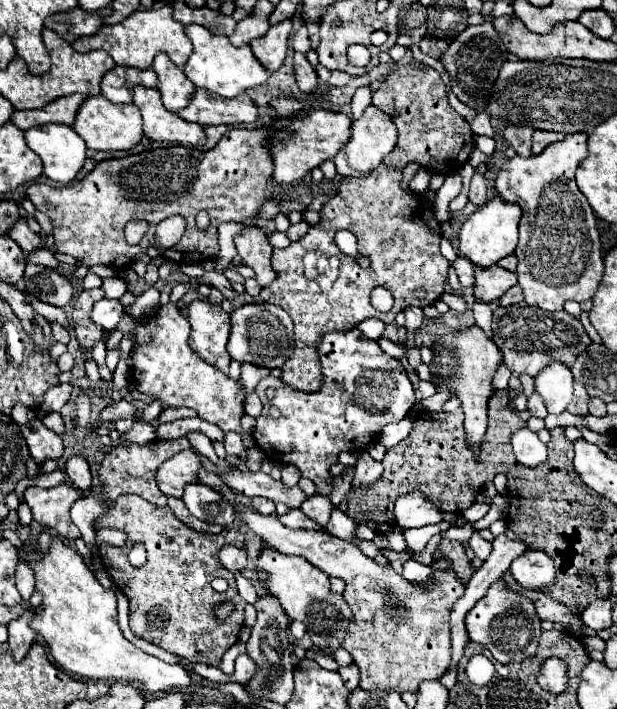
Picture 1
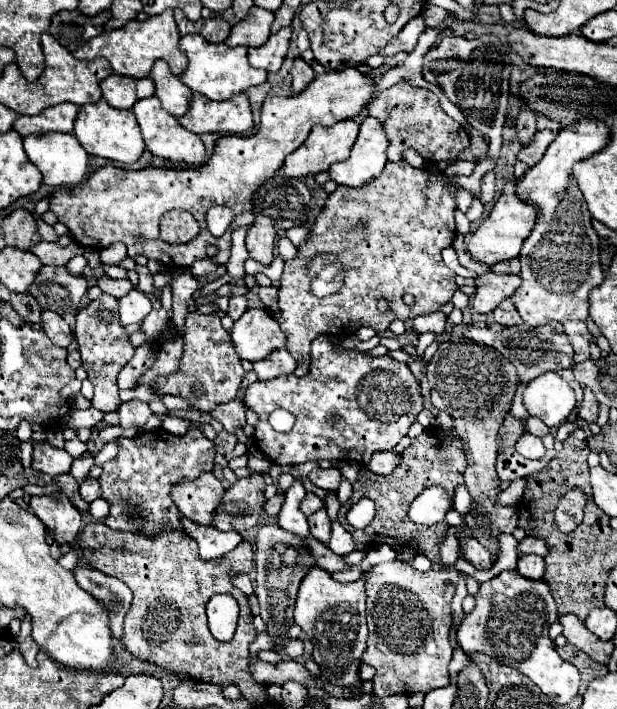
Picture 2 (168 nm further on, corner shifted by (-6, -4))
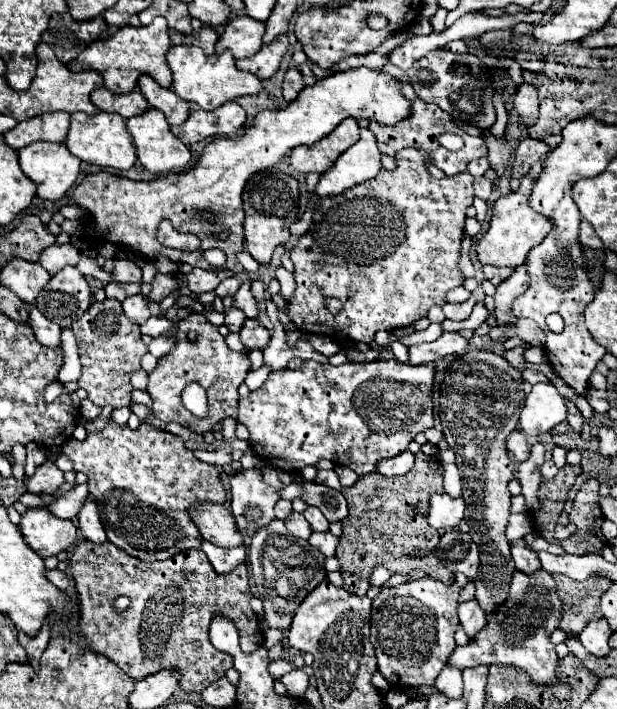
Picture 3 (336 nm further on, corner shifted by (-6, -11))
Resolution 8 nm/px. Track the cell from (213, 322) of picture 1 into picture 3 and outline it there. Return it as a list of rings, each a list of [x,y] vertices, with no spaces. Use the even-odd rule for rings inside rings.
[[[194,313],[188,319],[182,319],[178,323],[178,345],[172,349],[172,353],[162,357],[158,361],[156,369],[148,375],[148,389],[146,391],[152,397],[152,413],[158,419],[162,419],[164,423],[176,421],[180,425],[188,425],[196,433],[206,433],[220,419],[236,417],[236,413],[238,413],[238,387],[244,383],[244,377],[246,377],[248,371],[250,371],[248,355],[232,351],[226,345],[224,337],[220,335],[218,327],[212,325],[210,321],[206,321],[202,315]],[[190,331],[196,333],[196,341],[188,339]],[[192,381],[198,381],[208,393],[208,409],[210,409],[210,413],[208,413],[206,421],[204,419],[196,419],[194,415],[190,415],[186,411],[186,407],[182,407],[182,403],[180,403],[182,389]]]

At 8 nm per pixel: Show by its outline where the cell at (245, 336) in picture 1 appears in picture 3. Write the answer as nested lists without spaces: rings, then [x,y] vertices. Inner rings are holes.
[[[246,319],[240,331],[240,339],[244,343],[244,351],[250,353],[254,349],[264,349],[270,343],[270,331],[258,319]]]

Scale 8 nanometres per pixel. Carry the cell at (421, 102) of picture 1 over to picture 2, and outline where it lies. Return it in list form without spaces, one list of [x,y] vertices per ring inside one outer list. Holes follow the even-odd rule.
[[[400,82],[388,90],[378,92],[378,96],[368,104],[368,114],[384,126],[390,162],[402,160],[402,152],[412,148],[426,162],[438,164],[440,160],[454,160],[462,150],[470,146],[468,132],[442,110],[436,94],[426,88],[414,88],[408,82]]]

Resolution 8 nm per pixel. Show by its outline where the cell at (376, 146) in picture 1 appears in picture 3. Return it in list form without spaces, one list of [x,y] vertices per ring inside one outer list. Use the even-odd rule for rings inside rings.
[[[364,127],[360,129],[360,139],[338,157],[332,169],[322,173],[316,193],[320,197],[344,195],[344,191],[352,189],[352,185],[360,185],[364,181],[374,179],[380,169],[382,161],[376,137],[368,127]]]

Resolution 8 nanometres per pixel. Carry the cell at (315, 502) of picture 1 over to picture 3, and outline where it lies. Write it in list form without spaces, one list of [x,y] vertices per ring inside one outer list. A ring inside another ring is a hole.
[[[314,531],[314,533],[310,535],[308,543],[310,543],[312,547],[316,547],[320,553],[332,557],[334,551],[336,551],[336,545],[338,545],[338,537],[334,537],[330,531],[322,531],[322,533]]]

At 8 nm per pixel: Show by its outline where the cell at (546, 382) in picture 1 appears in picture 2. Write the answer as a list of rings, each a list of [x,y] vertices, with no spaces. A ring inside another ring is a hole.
[[[546,372],[528,382],[522,396],[528,414],[540,418],[548,428],[560,426],[576,408],[574,390],[556,372]]]

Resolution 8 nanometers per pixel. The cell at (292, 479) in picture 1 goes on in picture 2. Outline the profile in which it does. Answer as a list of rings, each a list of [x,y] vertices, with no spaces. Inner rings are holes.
[[[296,480],[294,486],[286,492],[286,502],[282,506],[282,512],[278,514],[278,524],[288,530],[288,532],[296,532],[298,536],[308,536],[308,524],[306,524],[306,516],[300,512],[300,504],[296,502],[296,494],[306,494],[304,486]]]

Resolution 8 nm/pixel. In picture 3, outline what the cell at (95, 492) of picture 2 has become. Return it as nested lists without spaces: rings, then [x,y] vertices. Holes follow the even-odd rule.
[[[92,495],[86,497],[80,513],[78,513],[78,527],[84,539],[92,541],[92,543],[104,543],[106,541],[106,533],[104,533],[104,525],[100,523],[100,513],[98,507],[92,499]]]

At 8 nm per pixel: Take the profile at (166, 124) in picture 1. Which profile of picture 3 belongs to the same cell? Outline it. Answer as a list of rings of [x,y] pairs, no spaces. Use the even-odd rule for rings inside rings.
[[[150,107],[148,111],[144,111],[144,115],[136,115],[132,119],[126,121],[128,131],[134,139],[134,147],[136,147],[136,155],[138,161],[152,173],[158,175],[168,175],[168,173],[184,173],[190,169],[190,161],[192,161],[192,153],[188,149],[188,145],[180,143],[180,139],[176,139],[170,131],[168,121],[164,119],[162,111],[156,111],[154,107]]]

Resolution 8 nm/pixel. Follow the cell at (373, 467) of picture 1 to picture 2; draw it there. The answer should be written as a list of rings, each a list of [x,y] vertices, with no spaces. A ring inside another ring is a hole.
[[[384,450],[384,452],[376,452],[372,456],[368,468],[374,474],[392,474],[398,464],[400,464],[400,454],[394,450]]]

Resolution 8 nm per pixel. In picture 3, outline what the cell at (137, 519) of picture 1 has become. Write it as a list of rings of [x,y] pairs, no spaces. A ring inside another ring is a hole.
[[[86,539],[74,545],[68,563],[80,595],[80,625],[86,641],[96,653],[106,655],[132,679],[168,669],[180,671],[180,687],[196,693],[222,679],[232,667],[232,655],[218,653],[208,639],[210,617],[216,613],[236,623],[240,649],[244,653],[256,651],[264,641],[258,619],[250,607],[252,591],[246,563],[228,575],[216,575],[200,549],[188,549],[166,561],[144,563],[124,555],[124,551],[112,547],[108,541],[94,545]],[[118,595],[130,599],[128,611],[112,611],[114,597]]]

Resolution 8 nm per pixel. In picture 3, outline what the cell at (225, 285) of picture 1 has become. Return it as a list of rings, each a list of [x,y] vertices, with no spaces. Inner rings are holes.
[[[232,307],[232,309],[228,309],[228,311],[226,311],[226,327],[228,327],[230,331],[238,333],[244,321],[246,321],[246,315],[244,315],[244,311],[242,311],[242,309]]]

